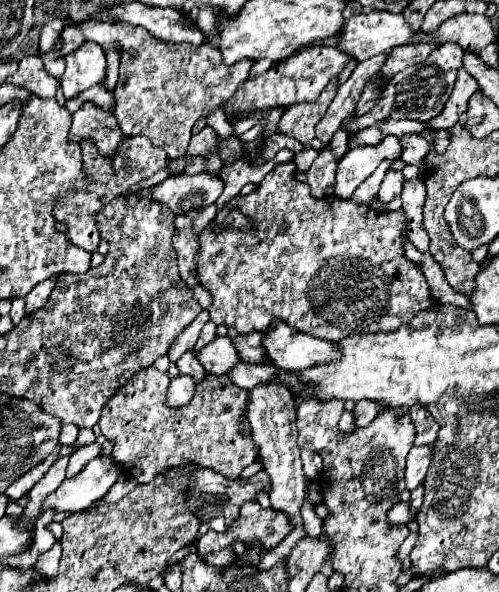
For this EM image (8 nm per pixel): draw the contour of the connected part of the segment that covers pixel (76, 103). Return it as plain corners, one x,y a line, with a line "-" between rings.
99,83
93,89
83,91
76,99
68,100
65,107
73,113
73,111
77,111
87,101
93,101
97,107
103,107
105,111
113,111
113,105
115,105
113,93
103,83

